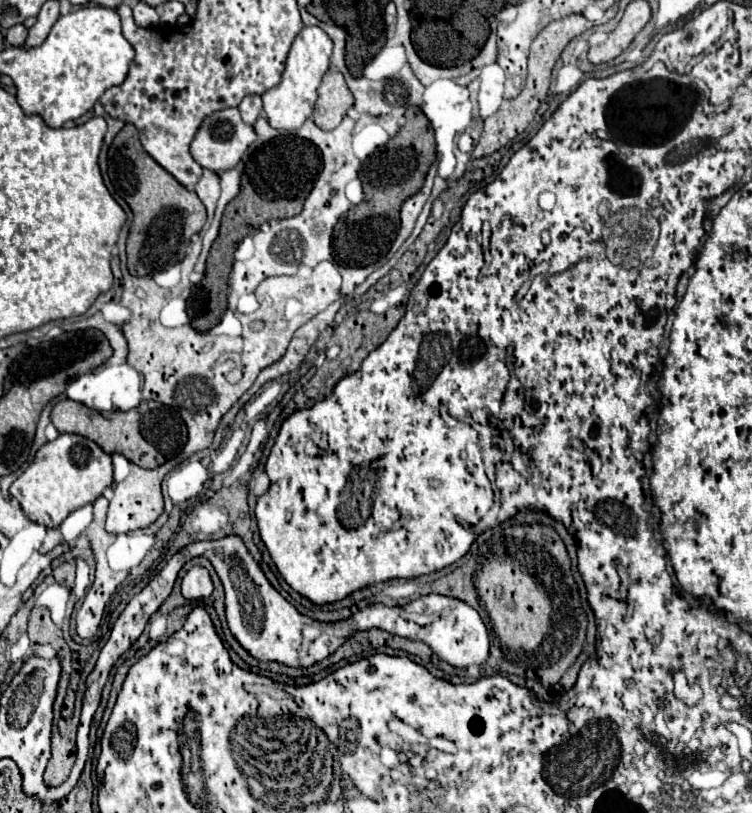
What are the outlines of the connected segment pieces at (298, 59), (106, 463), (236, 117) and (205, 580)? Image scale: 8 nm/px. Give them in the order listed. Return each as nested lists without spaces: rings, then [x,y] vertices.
[[[304,27],[296,35],[296,39],[290,47],[290,53],[288,53],[286,69],[282,73],[280,83],[274,89],[268,89],[266,93],[262,93],[268,123],[274,129],[294,131],[294,129],[302,127],[302,123],[312,115],[314,103],[318,97],[316,89],[320,87],[322,75],[330,67],[330,53],[332,53],[332,41],[320,27]]]
[[[58,435],[54,441],[44,443],[34,461],[28,465],[28,469],[10,485],[10,495],[16,499],[22,507],[22,511],[36,523],[42,523],[46,527],[58,527],[74,509],[84,507],[86,503],[92,503],[96,497],[102,495],[106,487],[112,485],[112,459],[108,453],[104,453],[94,441],[82,437],[82,435]]]
[[[228,107],[222,111],[214,111],[212,115],[208,115],[202,125],[196,131],[196,137],[190,145],[190,153],[194,157],[194,161],[210,171],[226,171],[236,167],[236,163],[240,161],[240,157],[244,155],[244,151],[248,149],[248,145],[256,139],[256,133],[250,125],[246,125],[238,113],[236,107]]]
[[[202,565],[192,567],[182,579],[182,595],[186,599],[206,599],[212,595],[212,591],[214,591],[212,577],[208,569]]]

